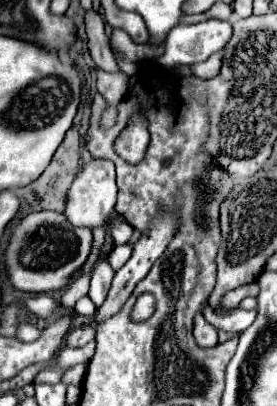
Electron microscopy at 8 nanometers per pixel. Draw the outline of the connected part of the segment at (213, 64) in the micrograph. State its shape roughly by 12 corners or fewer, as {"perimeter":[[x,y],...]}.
{"perimeter":[[222,52],[192,66],[194,76],[208,80],[222,66]]}

